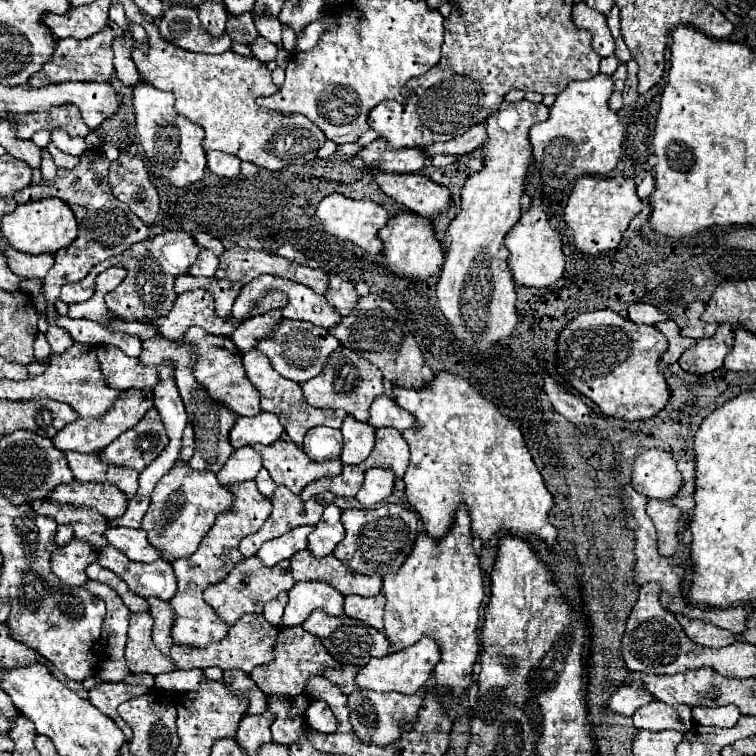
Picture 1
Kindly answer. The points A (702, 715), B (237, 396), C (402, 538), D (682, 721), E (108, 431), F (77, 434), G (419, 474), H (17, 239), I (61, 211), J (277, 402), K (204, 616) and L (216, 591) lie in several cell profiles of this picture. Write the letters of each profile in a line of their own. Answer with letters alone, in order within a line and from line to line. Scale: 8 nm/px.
A
B
C
D
E F
G
H I
J
K
L

